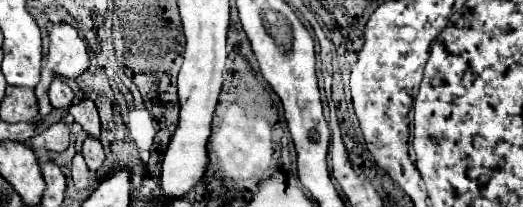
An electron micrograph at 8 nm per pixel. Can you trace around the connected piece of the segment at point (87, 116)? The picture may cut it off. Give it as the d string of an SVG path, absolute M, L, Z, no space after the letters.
M82 99L80 103L72 105L70 115L74 117L76 123L82 125L86 133L90 133L90 137L100 137L100 119L98 119L98 111L92 99Z

